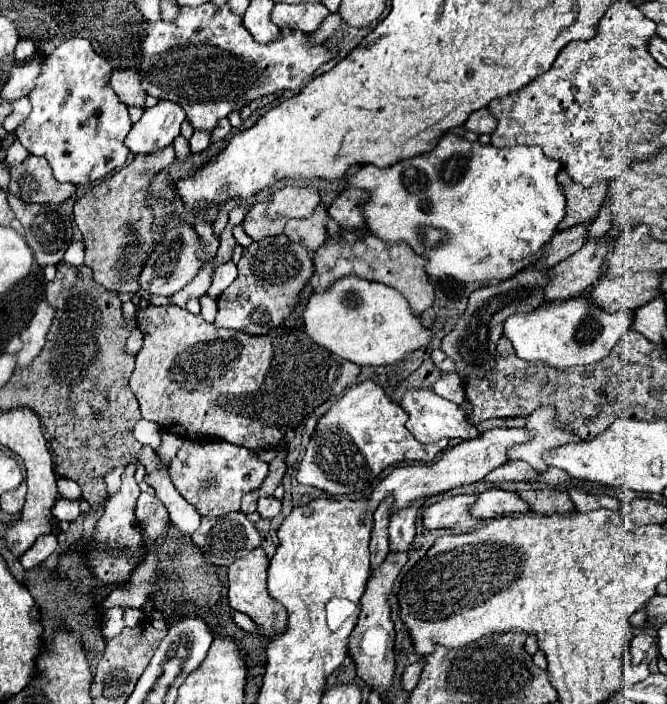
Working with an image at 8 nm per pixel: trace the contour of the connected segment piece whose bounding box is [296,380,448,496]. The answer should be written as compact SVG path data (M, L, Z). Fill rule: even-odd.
M364 380L348 388L346 394L318 420L306 454L298 466L296 480L320 488L330 496L354 496L364 492L374 478L392 464L402 460L436 460L446 450L448 440L442 438L432 444L422 444L406 430L406 420L408 414L402 406L392 402L384 388L374 380Z

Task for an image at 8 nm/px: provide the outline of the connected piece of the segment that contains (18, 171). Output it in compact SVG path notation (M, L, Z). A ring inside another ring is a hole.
M28 156L22 164L10 166L10 194L24 202L62 204L74 192L74 184L60 184L54 180L46 158Z

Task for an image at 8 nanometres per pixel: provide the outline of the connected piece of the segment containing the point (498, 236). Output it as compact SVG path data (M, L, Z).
M444 134L432 152L406 158L388 168L366 164L348 184L370 190L370 198L364 204L364 218L370 232L386 242L408 242L414 252L428 258L426 272L430 276L458 282L490 282L508 280L528 268L556 234L566 206L562 186L556 182L560 170L562 162L548 158L540 146L496 148L492 144L470 142L456 134Z

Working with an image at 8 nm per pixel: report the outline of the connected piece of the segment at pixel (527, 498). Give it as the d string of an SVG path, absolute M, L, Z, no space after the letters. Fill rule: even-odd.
M542 488L542 490L524 490L520 492L520 498L532 506L532 512L536 514L570 514L574 512L572 500L564 490L558 488Z

